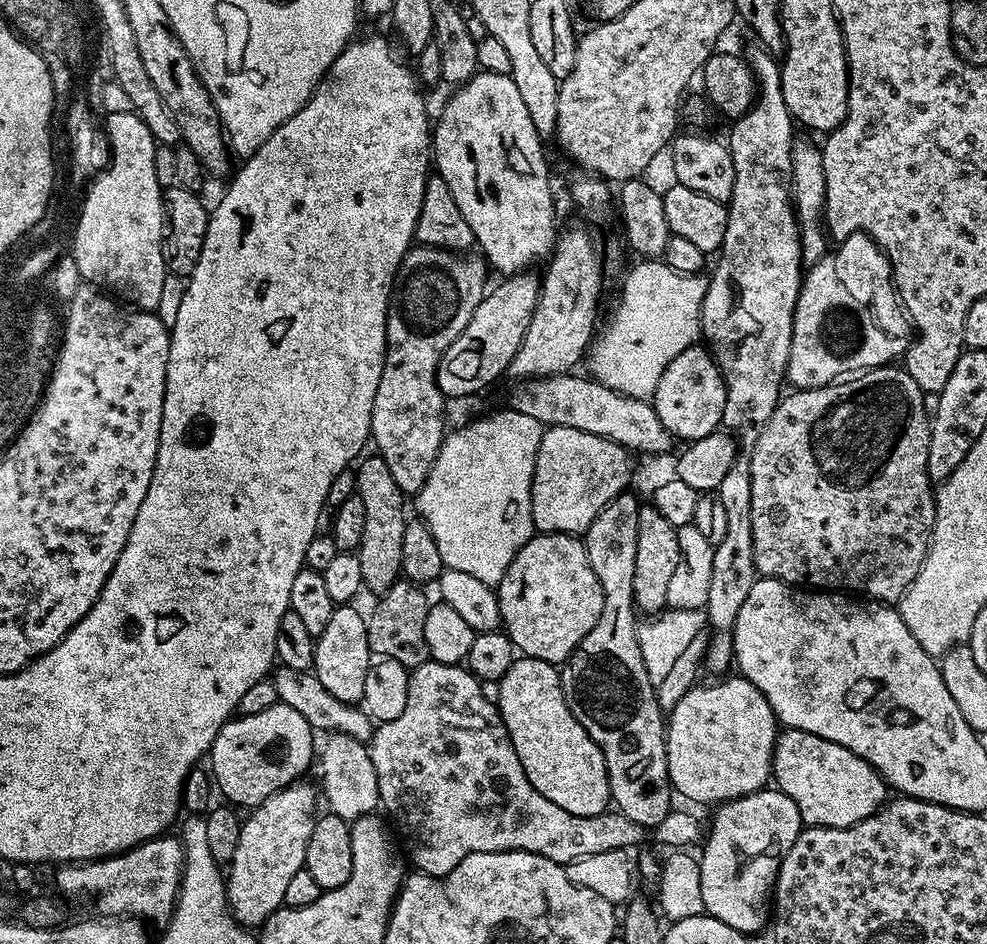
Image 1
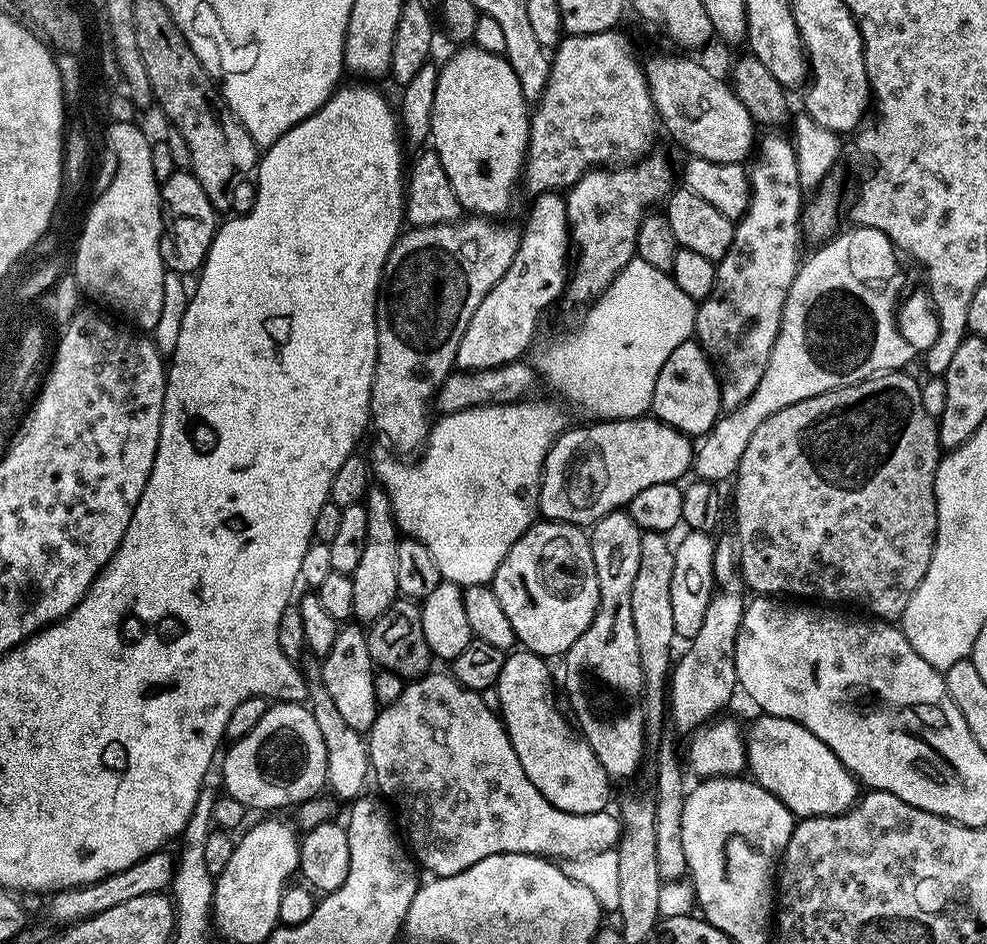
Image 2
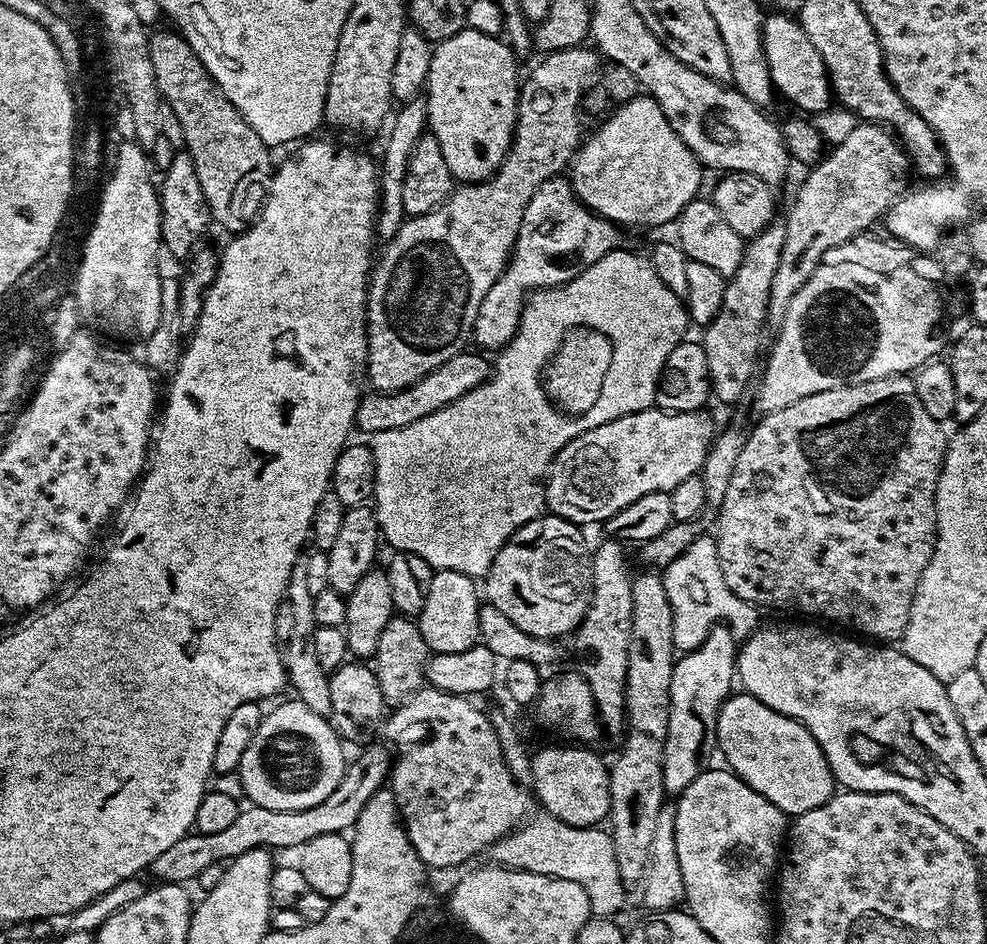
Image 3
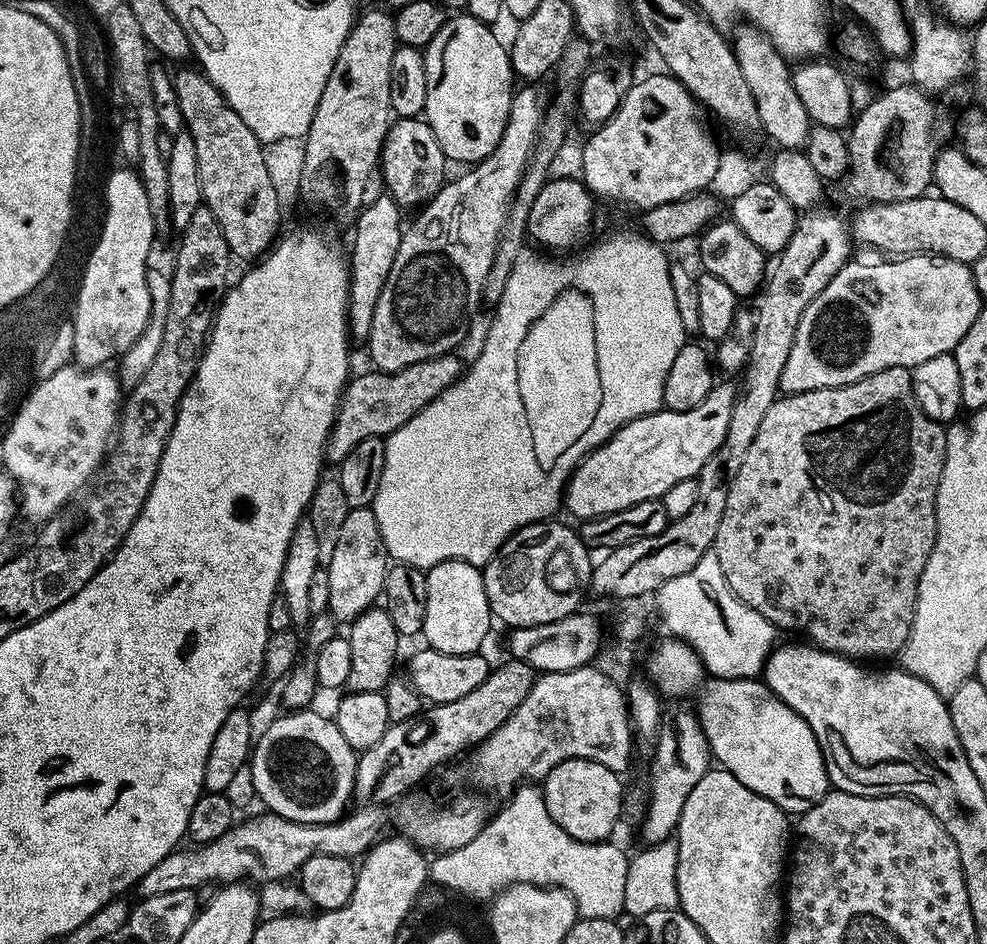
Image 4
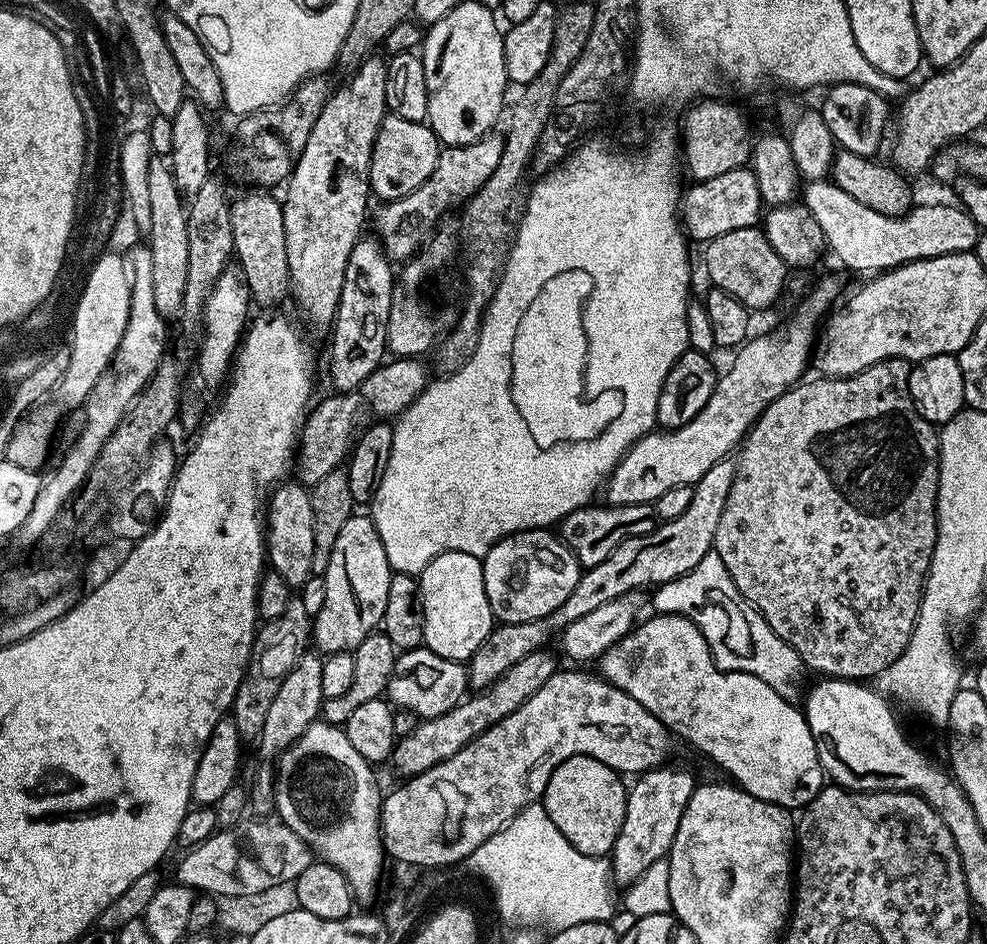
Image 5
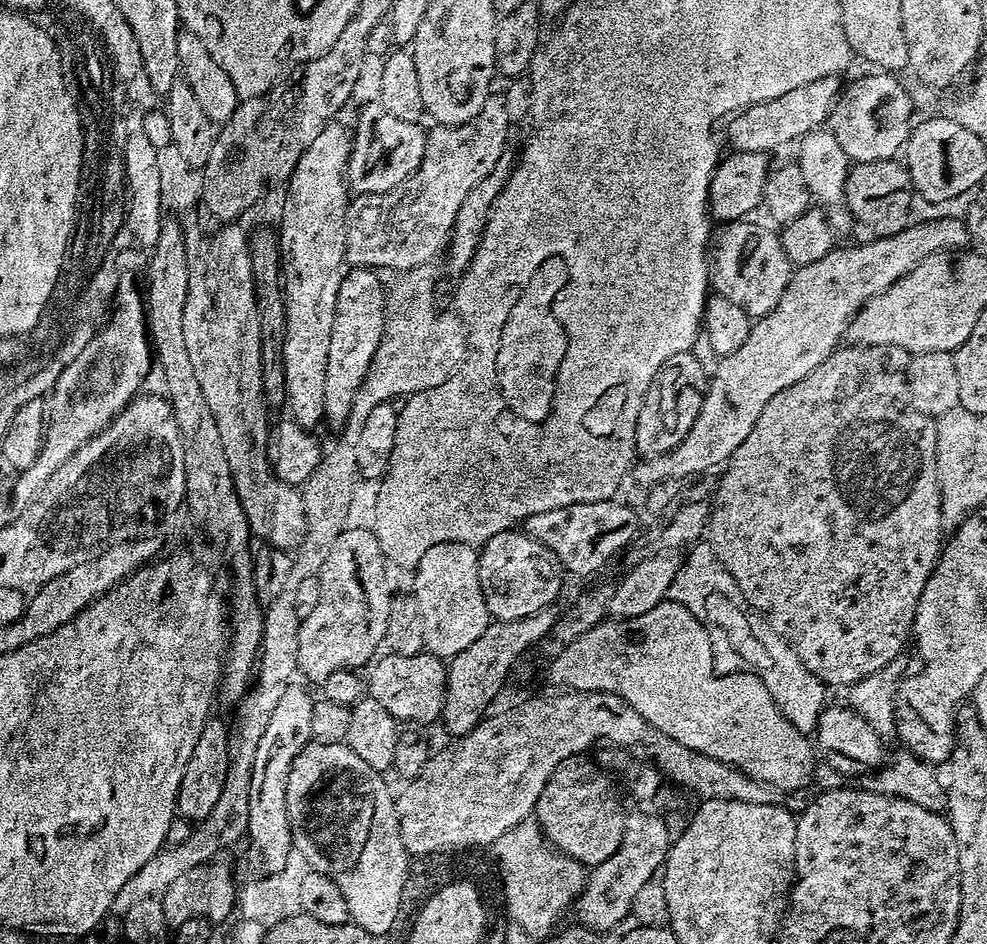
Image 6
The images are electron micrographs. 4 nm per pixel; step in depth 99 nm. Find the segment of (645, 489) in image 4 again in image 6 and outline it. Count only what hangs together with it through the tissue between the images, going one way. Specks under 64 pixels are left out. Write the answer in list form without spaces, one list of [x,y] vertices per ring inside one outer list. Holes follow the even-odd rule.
[[[940,216],[937,220],[924,220],[909,224],[906,230],[902,230],[893,236],[882,236],[879,238],[869,239],[869,244],[856,244],[853,248],[843,248],[837,246],[832,249],[830,254],[826,254],[826,258],[818,258],[818,262],[810,262],[806,266],[796,268],[793,271],[790,282],[786,286],[785,292],[782,293],[782,299],[778,301],[778,306],[774,306],[774,310],[770,310],[770,314],[759,317],[753,323],[750,330],[750,338],[746,338],[746,343],[734,354],[719,357],[720,365],[717,372],[711,376],[708,391],[702,402],[702,410],[698,414],[698,418],[694,422],[694,426],[690,430],[690,434],[686,434],[686,438],[682,438],[682,442],[674,450],[670,450],[661,456],[649,456],[641,459],[635,465],[634,476],[636,472],[636,480],[643,486],[651,486],[658,482],[666,482],[666,478],[678,478],[680,481],[687,481],[687,476],[700,476],[703,472],[708,472],[711,468],[719,469],[727,464],[728,459],[734,454],[734,450],[738,450],[738,446],[742,446],[742,442],[746,442],[746,434],[750,434],[750,430],[754,430],[754,422],[758,422],[758,414],[762,414],[762,409],[766,407],[766,402],[770,402],[770,398],[774,398],[774,394],[782,394],[782,390],[786,390],[786,386],[794,386],[794,382],[802,382],[802,378],[806,378],[806,374],[810,374],[818,366],[822,366],[822,362],[826,362],[826,358],[830,358],[830,354],[841,347],[842,341],[845,339],[848,331],[848,323],[866,306],[866,302],[870,302],[878,294],[882,294],[890,286],[894,286],[894,282],[901,280],[906,274],[910,274],[910,270],[914,270],[926,258],[937,256],[939,252],[951,253],[953,250],[964,250],[969,247],[970,241],[967,232],[967,226],[963,219],[952,216]]]

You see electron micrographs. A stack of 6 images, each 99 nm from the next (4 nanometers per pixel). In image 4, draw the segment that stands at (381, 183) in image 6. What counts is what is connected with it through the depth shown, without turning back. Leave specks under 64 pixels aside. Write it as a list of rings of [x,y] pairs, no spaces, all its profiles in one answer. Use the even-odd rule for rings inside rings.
[[[400,118],[388,129],[384,148],[380,152],[378,172],[384,175],[387,195],[405,209],[415,209],[427,204],[444,187],[444,164],[444,151],[438,146],[438,138],[434,138],[434,130],[428,121],[423,118]]]

